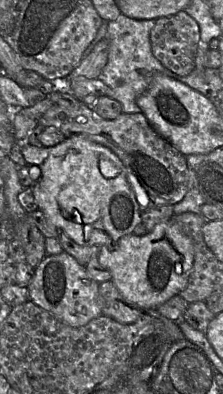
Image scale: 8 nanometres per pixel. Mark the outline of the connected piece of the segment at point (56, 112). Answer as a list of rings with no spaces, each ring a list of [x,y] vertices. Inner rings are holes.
[[[82,101],[79,106],[61,107],[53,104],[38,120],[43,127],[55,127],[68,136],[82,136],[111,149],[148,195],[151,206],[174,205],[180,202],[188,184],[186,156],[163,138],[143,112],[122,113],[114,120],[96,114]]]

